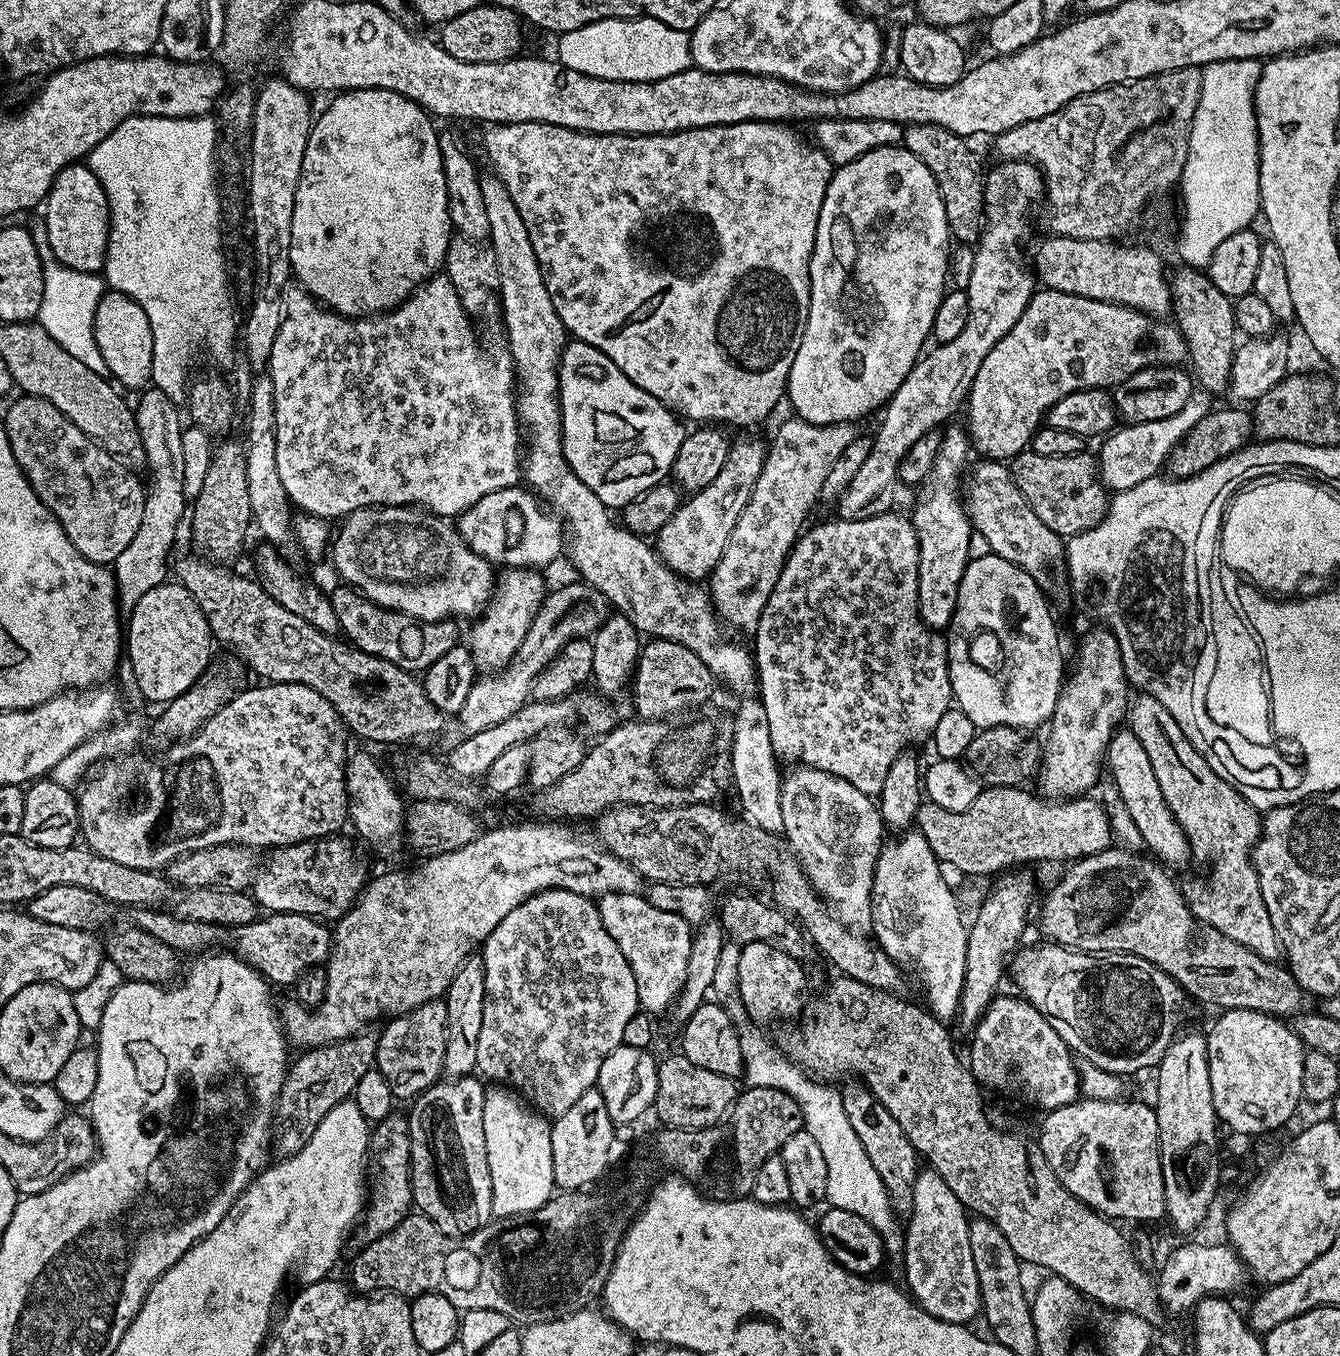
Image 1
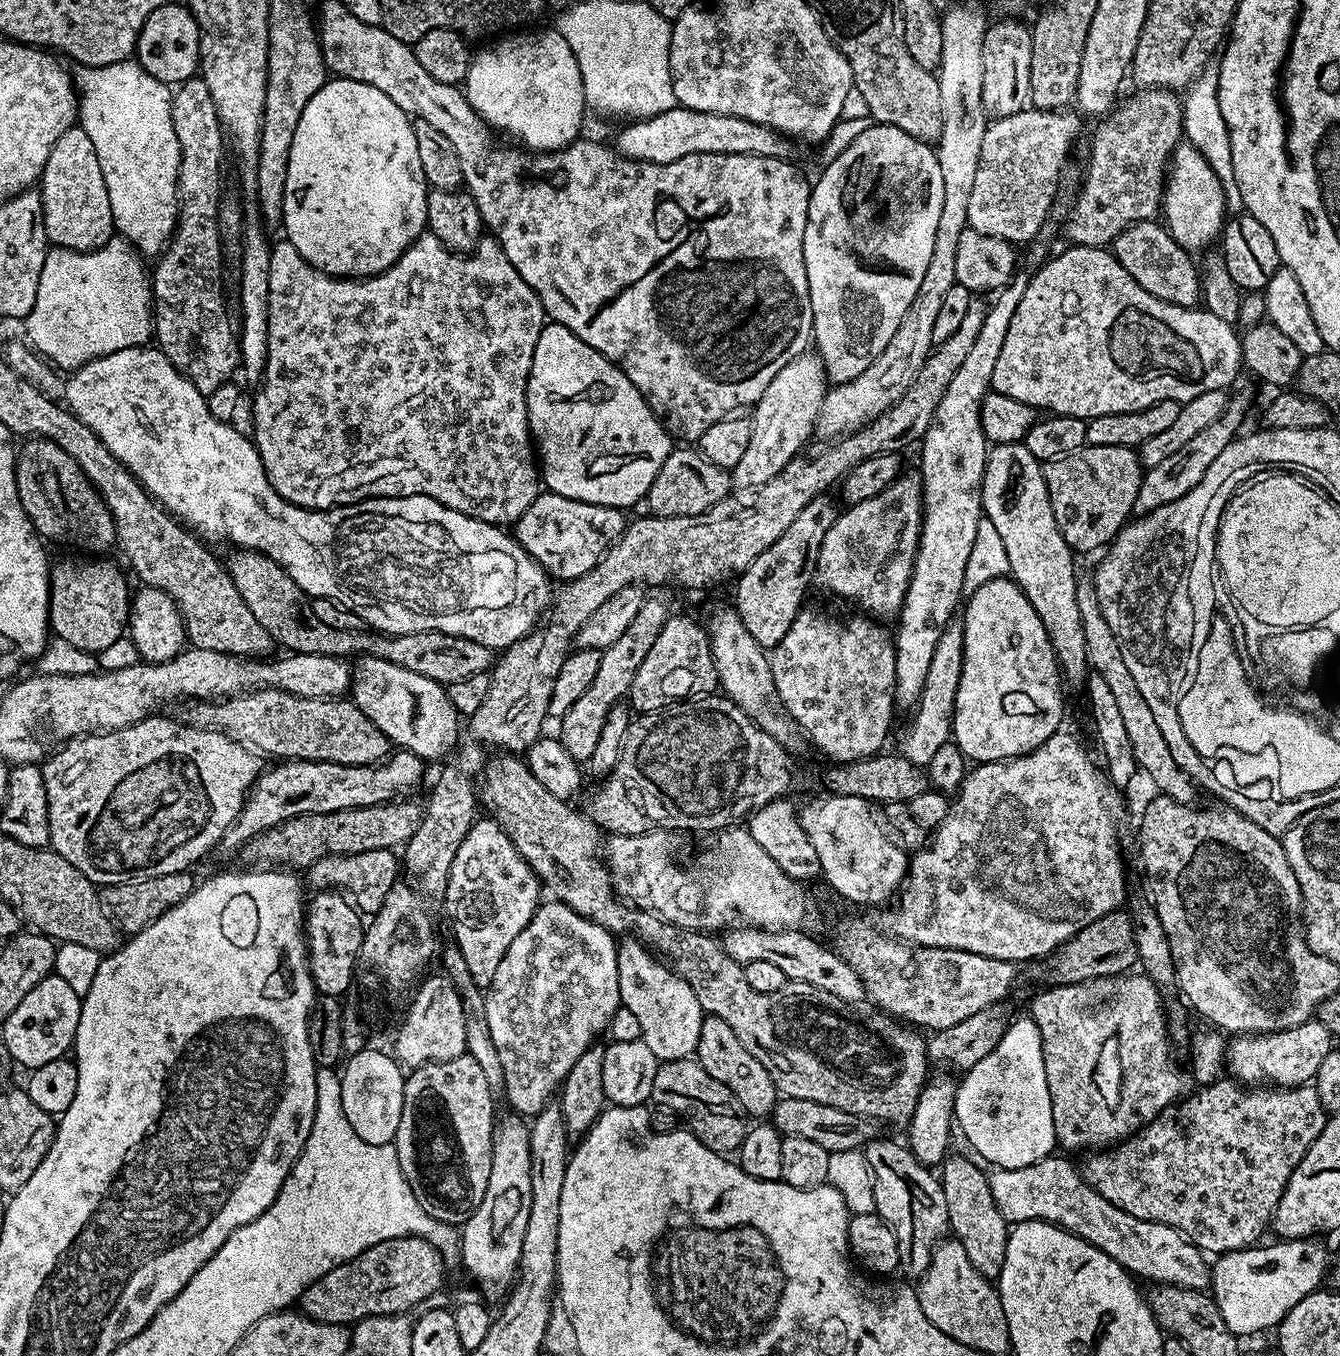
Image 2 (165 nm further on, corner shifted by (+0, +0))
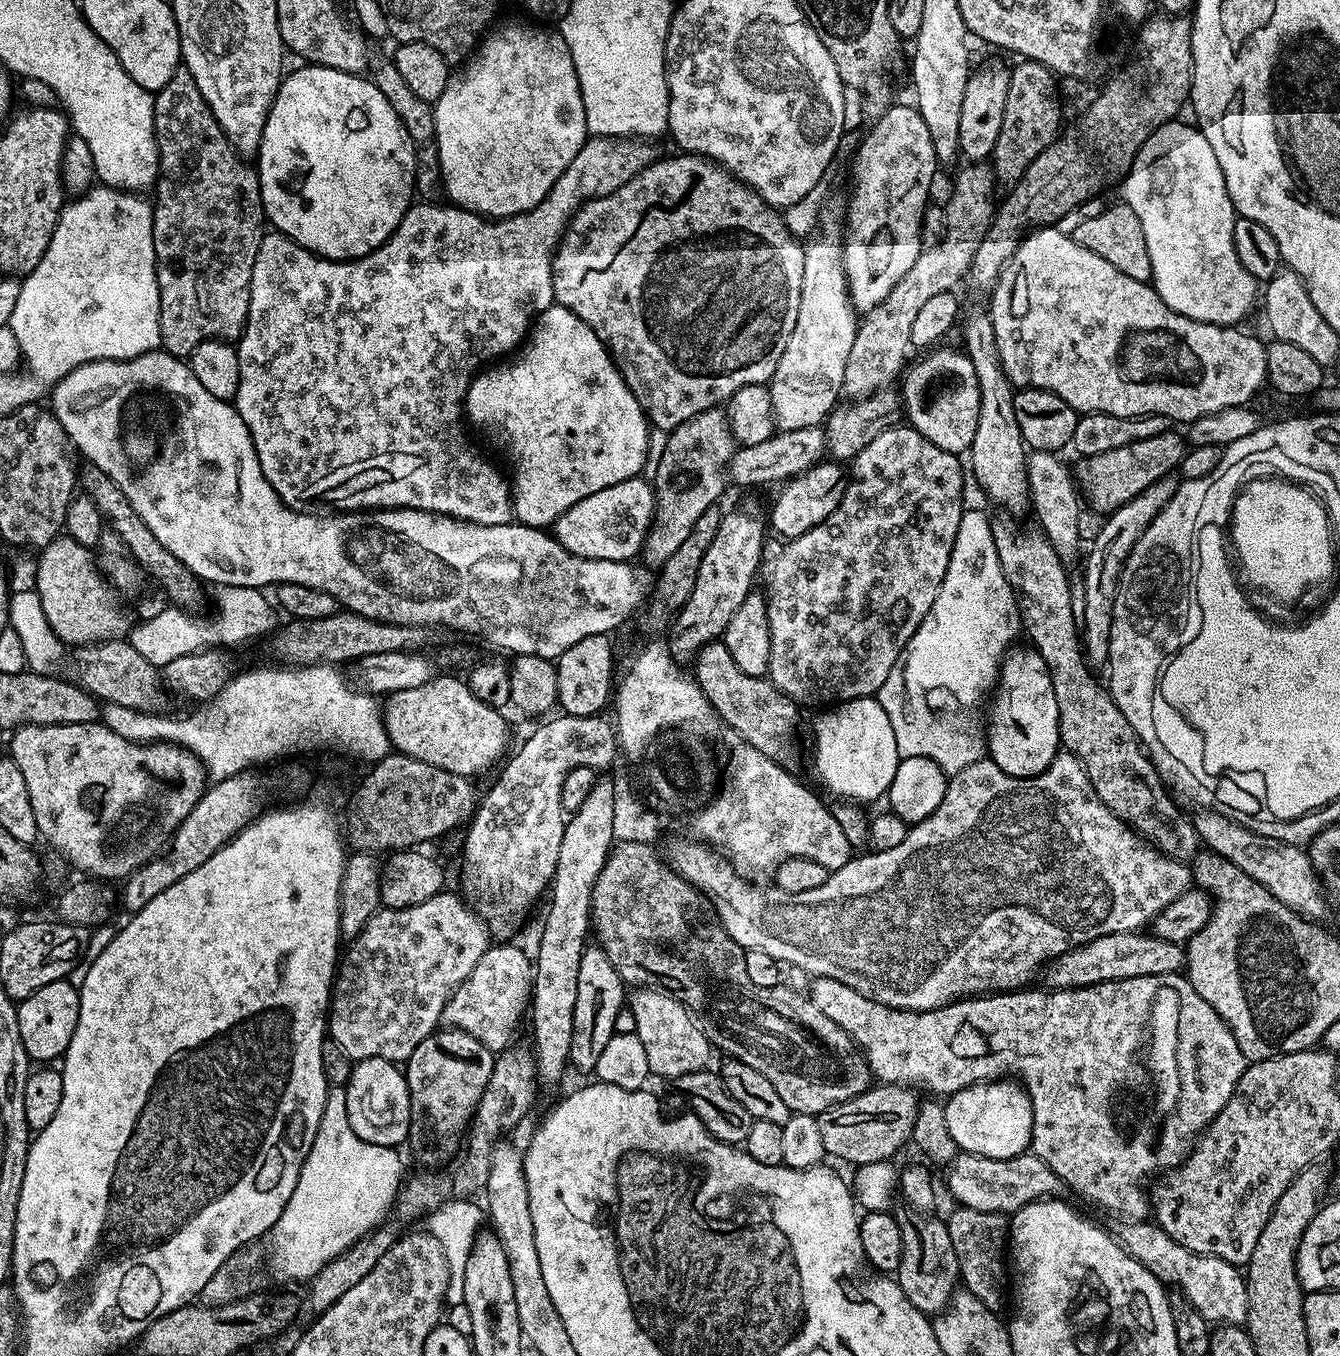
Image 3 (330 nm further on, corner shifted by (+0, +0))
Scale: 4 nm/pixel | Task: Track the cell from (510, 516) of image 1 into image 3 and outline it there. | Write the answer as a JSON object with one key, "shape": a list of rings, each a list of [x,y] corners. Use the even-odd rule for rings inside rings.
{"shape":[[[637,478],[618,482],[582,498],[582,502],[574,502],[570,510],[557,518],[554,535],[567,552],[578,558],[631,561],[641,555],[655,509],[656,494],[649,481],[647,484],[644,478]]]}

